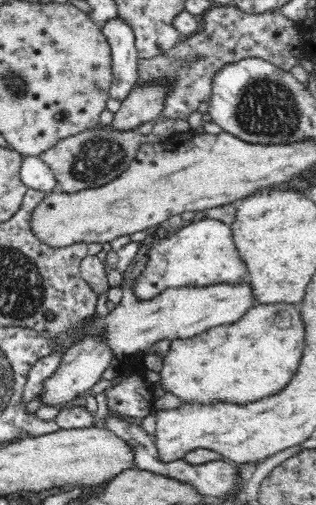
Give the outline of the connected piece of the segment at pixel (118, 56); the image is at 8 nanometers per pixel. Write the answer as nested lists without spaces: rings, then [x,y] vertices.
[[[118,16],[102,24],[101,31],[112,51],[113,81],[109,93],[114,100],[123,101],[134,88],[138,76],[135,34],[130,24]]]

